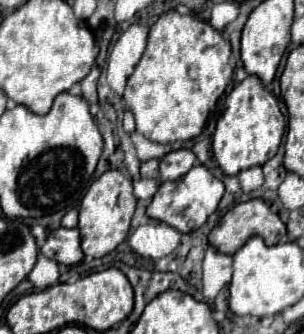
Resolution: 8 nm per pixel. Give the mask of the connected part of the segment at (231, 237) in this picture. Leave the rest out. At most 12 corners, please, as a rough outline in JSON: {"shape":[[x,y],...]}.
{"shape":[[261,198],[237,204],[209,234],[233,256],[253,236],[267,246],[287,228]]}

